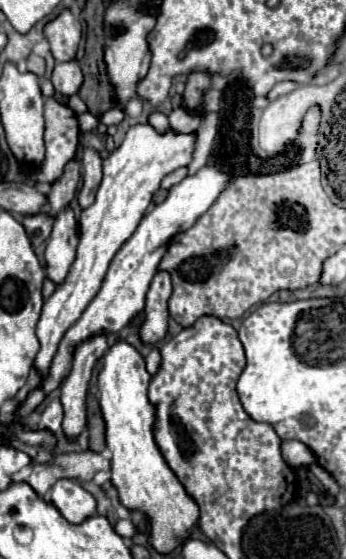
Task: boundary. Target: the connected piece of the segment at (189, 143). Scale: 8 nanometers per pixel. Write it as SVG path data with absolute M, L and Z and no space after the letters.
M139 123L127 131L125 141L119 145L119 149L115 149L103 161L103 181L99 185L97 199L91 207L83 209L79 219L81 239L75 263L71 265L65 281L59 283L55 293L45 301L41 319L37 323L37 337L41 349L35 357L35 367L41 375L47 373L65 331L81 317L83 309L99 291L111 259L125 245L127 237L135 233L139 221L143 219L143 213L151 203L153 193L159 189L161 179L179 167L187 167L193 161L195 145L197 133L175 133L169 127L161 135L149 123Z

